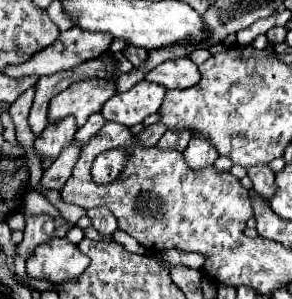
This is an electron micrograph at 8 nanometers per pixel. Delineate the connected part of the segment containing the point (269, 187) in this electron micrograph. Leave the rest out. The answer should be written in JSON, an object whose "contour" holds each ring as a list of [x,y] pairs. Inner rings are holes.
{"contour":[[[260,164],[256,168],[248,168],[248,176],[256,188],[256,192],[264,198],[264,200],[270,200],[274,194],[276,194],[276,182],[274,182],[274,172]]]}

